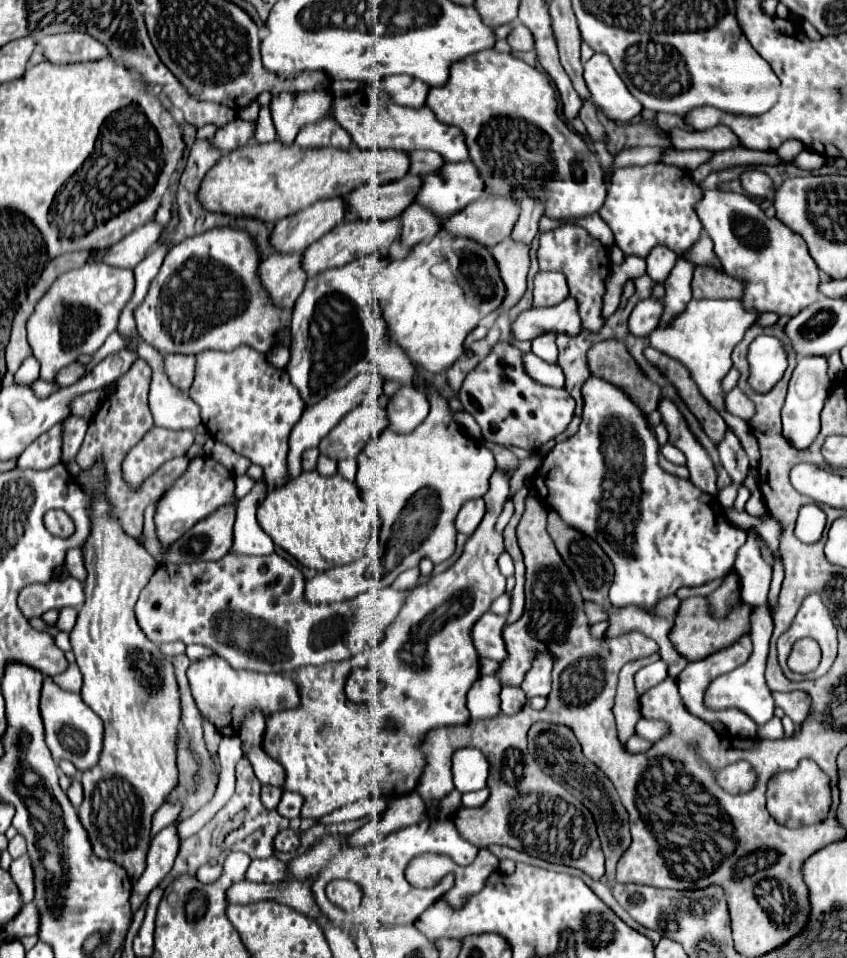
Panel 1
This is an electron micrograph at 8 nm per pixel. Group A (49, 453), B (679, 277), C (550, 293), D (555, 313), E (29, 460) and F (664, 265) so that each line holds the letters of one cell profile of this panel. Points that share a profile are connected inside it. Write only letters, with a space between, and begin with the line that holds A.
A E
B
C
D
F

